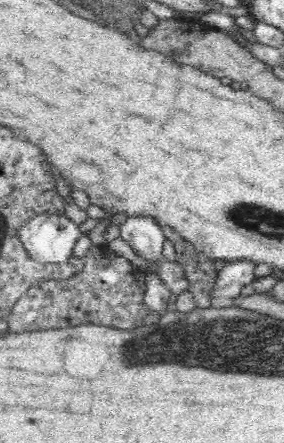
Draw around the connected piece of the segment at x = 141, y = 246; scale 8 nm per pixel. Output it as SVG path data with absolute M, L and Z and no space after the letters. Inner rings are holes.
M128 215L120 225L119 237L124 238L144 259L160 260L162 243L167 238L163 227L148 215Z

